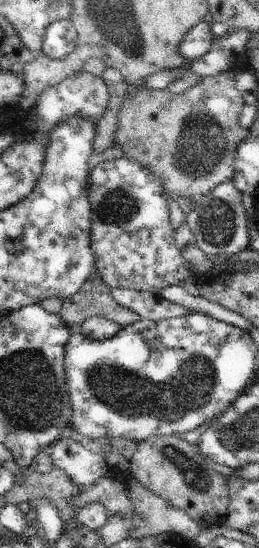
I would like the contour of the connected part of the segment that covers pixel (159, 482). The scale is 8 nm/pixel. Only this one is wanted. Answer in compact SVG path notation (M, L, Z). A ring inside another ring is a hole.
M179 435L149 437L138 441L138 448L129 463L127 474L153 494L162 496L174 509L184 510L203 529L221 523L226 517L229 502L227 477L216 470L218 466L213 461Z

